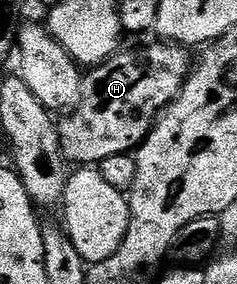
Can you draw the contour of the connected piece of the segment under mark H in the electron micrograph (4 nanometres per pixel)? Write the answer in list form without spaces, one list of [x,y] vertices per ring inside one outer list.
[[[165,47],[169,49],[141,49],[137,54],[125,53],[126,51],[118,52],[116,55],[104,61],[101,65],[94,65],[88,70],[81,78],[81,98],[78,99],[75,108],[62,121],[59,121],[57,125],[57,135],[61,139],[61,151],[62,154],[70,162],[78,161],[76,164],[81,167],[93,167],[96,166],[103,159],[111,159],[111,155],[123,155],[130,151],[136,150],[137,146],[145,140],[145,136],[153,130],[154,125],[157,123],[159,114],[166,109],[166,107],[173,102],[173,100],[179,95],[179,91],[185,86],[185,80],[189,77],[189,70],[191,68],[191,57],[189,57],[184,48],[181,47]]]

